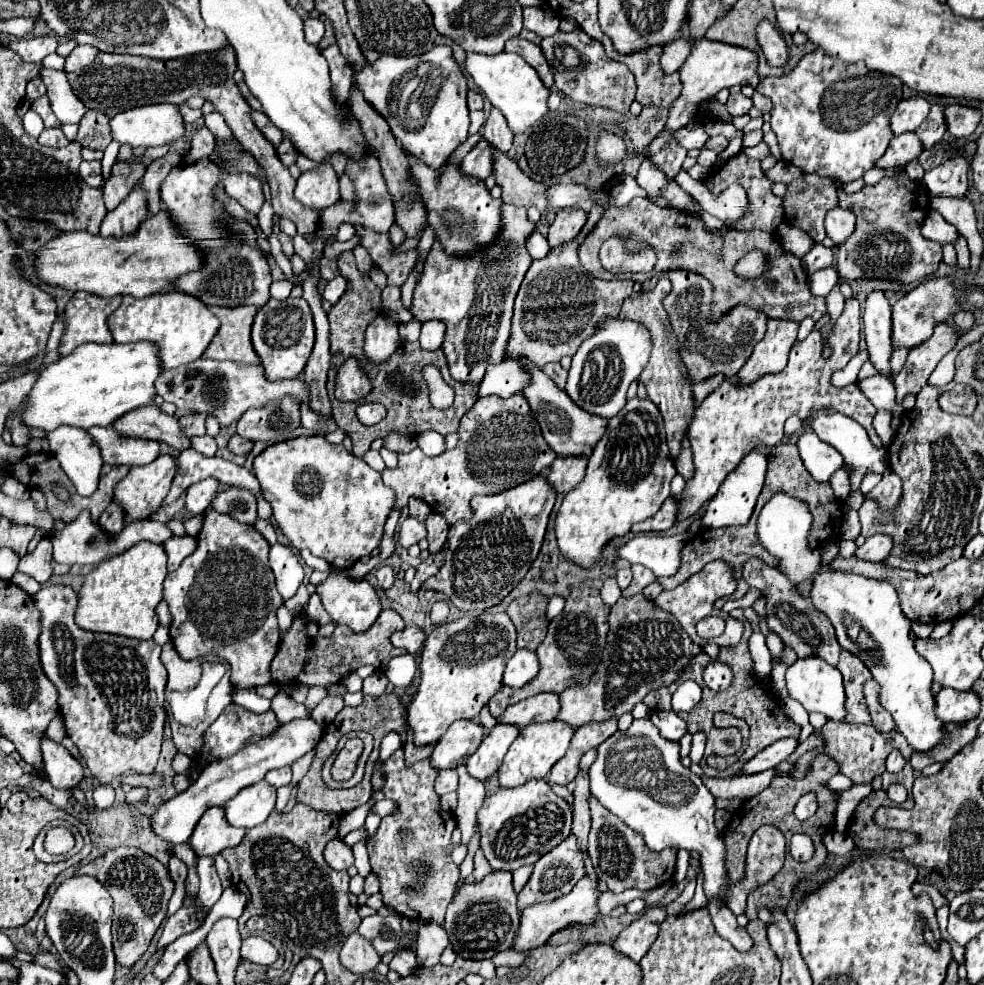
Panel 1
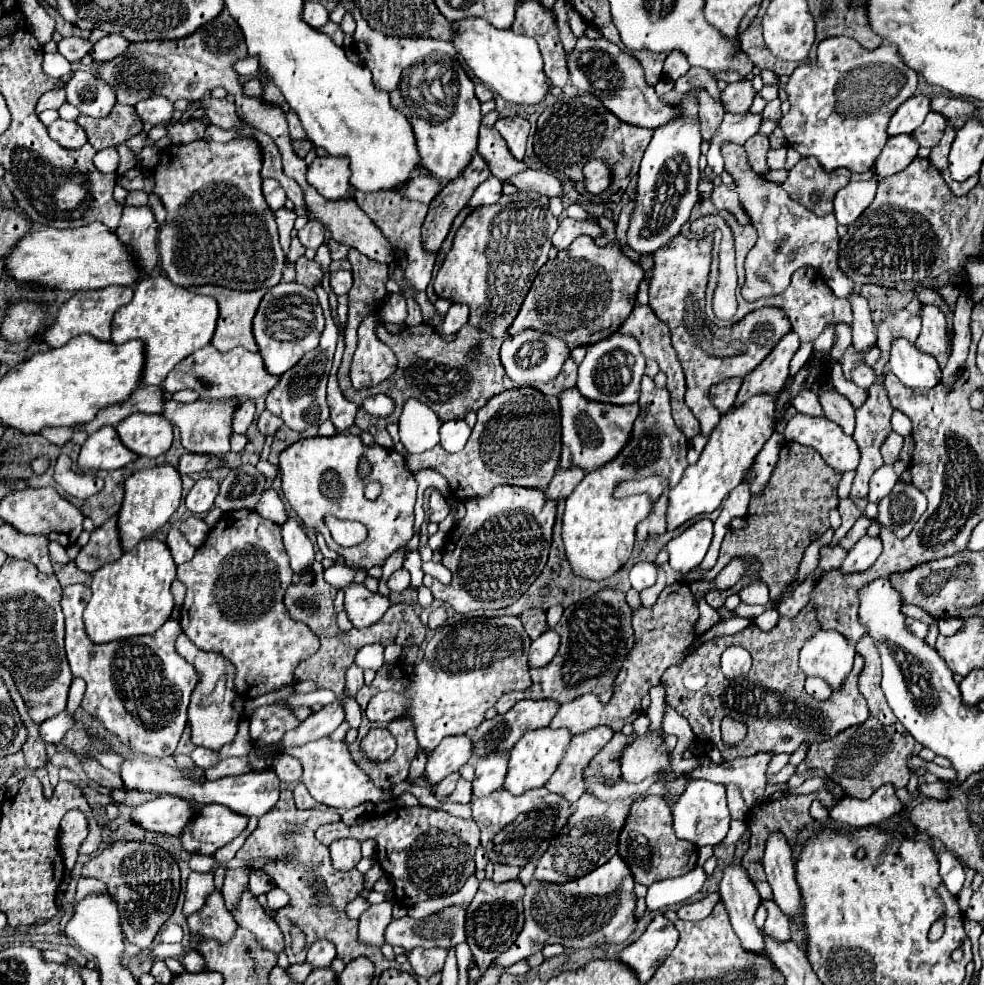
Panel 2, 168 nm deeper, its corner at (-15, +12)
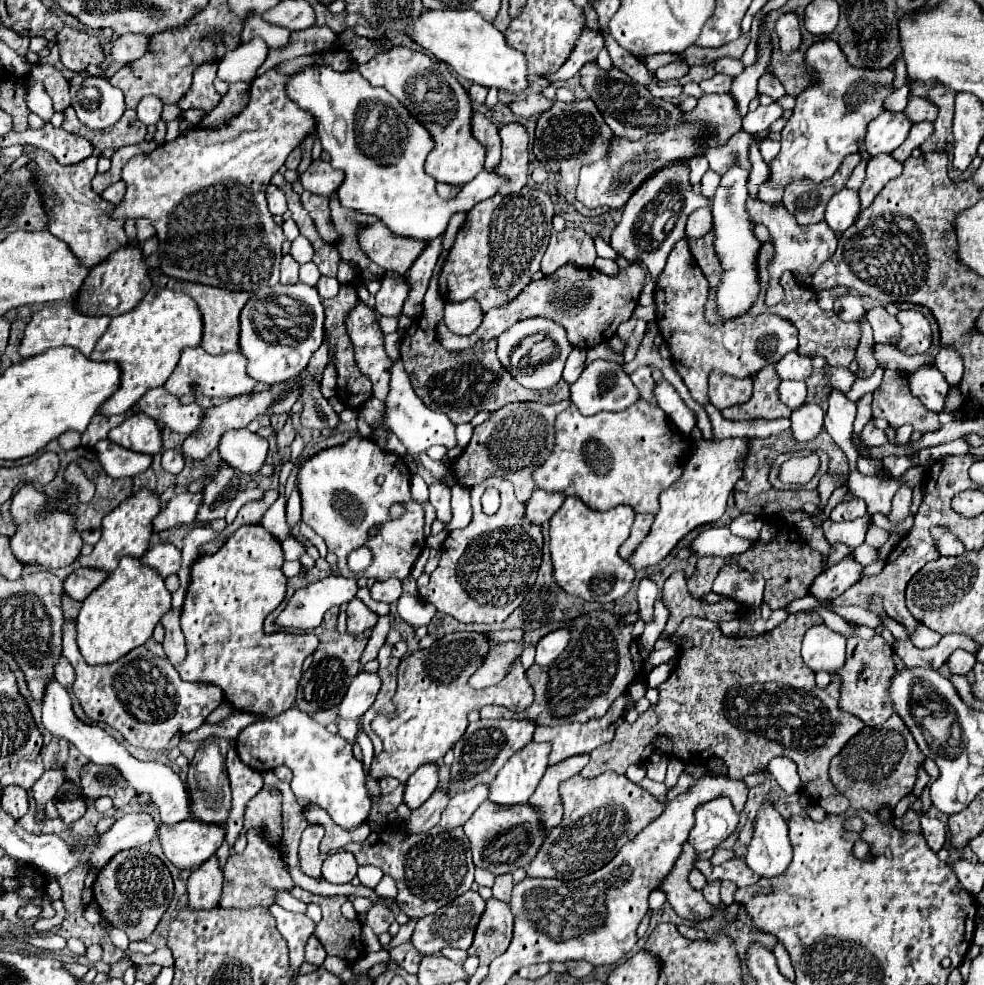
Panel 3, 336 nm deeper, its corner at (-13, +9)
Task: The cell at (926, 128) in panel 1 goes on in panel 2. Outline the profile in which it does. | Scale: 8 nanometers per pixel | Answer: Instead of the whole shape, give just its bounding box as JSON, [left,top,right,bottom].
[913,111,947,147]

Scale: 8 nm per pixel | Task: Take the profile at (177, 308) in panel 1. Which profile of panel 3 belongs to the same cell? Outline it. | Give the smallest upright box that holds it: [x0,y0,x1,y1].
[89,286,201,416]

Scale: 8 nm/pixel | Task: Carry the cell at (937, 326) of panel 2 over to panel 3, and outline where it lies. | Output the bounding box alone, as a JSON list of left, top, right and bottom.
[895,310,931,356]

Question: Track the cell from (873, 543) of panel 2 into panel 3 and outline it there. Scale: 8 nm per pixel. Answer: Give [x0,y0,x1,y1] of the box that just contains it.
[809,556,863,602]

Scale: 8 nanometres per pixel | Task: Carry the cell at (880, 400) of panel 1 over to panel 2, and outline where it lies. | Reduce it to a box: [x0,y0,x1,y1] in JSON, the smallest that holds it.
[851,363,877,389]

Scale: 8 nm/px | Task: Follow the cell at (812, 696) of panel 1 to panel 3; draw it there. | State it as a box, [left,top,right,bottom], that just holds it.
[801,624,845,674]

